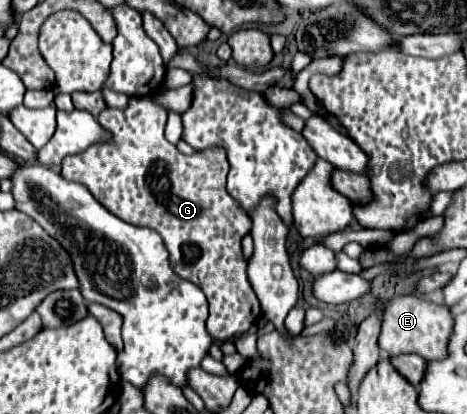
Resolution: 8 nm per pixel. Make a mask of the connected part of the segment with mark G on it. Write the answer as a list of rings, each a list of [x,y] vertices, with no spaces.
[[[131,96],[126,110],[107,107],[100,112],[98,122],[112,134],[112,138],[102,144],[94,144],[94,148],[88,148],[82,154],[66,156],[66,160],[62,160],[62,176],[66,180],[82,182],[102,206],[124,222],[156,230],[170,252],[174,272],[196,284],[206,294],[209,304],[206,329],[210,336],[218,342],[234,340],[236,336],[252,330],[254,322],[262,316],[260,302],[246,276],[246,260],[240,246],[242,238],[250,232],[252,218],[246,210],[242,210],[238,200],[226,192],[228,160],[224,148],[206,148],[194,152],[192,156],[184,156],[164,138],[166,116],[166,110],[150,96]]]

